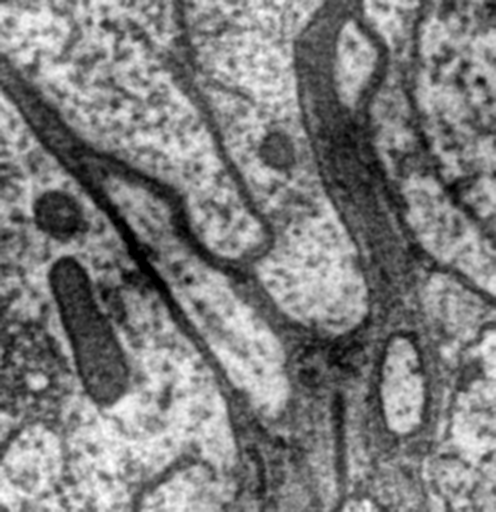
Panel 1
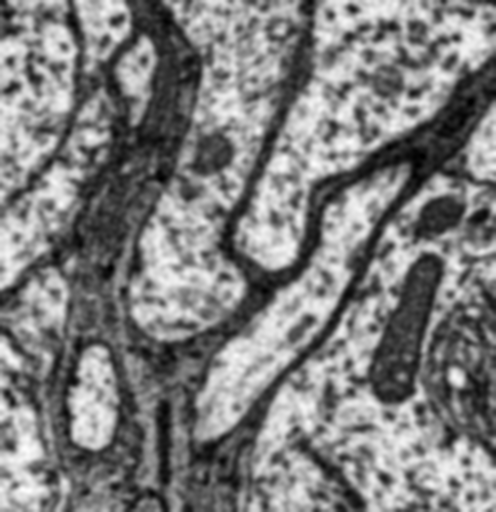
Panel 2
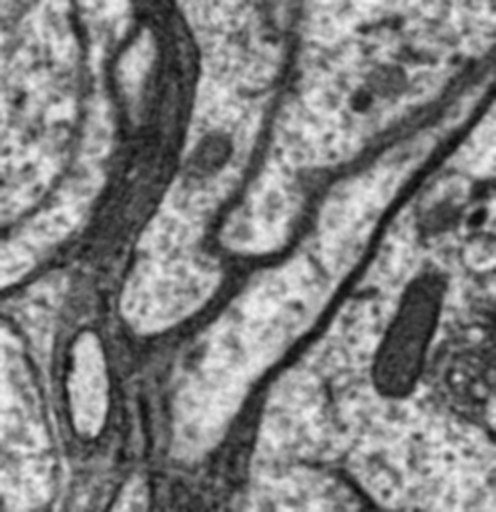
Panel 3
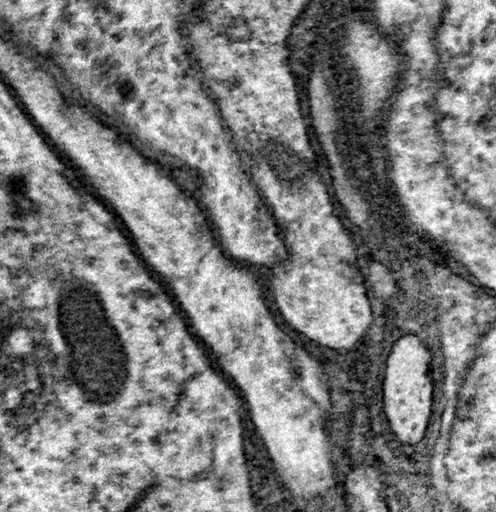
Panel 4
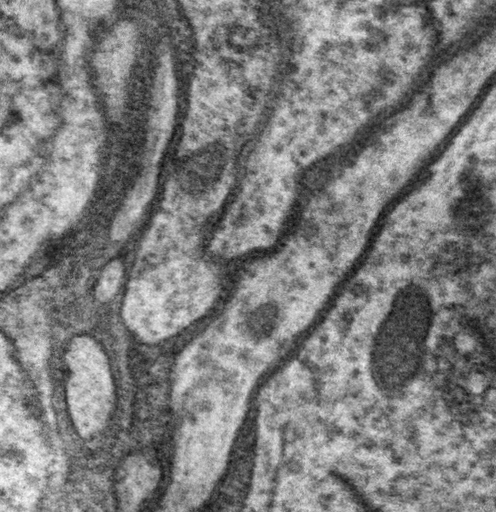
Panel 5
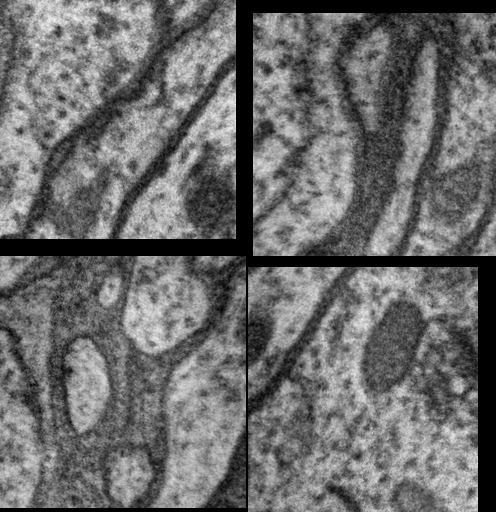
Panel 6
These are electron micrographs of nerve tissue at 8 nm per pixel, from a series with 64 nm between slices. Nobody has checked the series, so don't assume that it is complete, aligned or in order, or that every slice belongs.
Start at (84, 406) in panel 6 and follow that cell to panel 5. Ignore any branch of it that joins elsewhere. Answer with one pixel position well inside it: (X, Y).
(91, 389)

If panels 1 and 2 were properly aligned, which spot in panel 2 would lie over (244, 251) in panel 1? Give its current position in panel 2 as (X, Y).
(261, 259)

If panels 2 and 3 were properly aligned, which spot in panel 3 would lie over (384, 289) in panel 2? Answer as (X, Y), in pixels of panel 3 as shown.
(383, 294)

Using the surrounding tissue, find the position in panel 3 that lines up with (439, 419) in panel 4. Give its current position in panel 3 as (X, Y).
(59, 417)

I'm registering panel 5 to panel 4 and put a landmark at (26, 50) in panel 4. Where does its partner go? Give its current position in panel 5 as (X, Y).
(468, 51)

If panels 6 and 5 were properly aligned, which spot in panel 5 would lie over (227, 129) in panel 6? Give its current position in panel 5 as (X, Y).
(493, 141)

